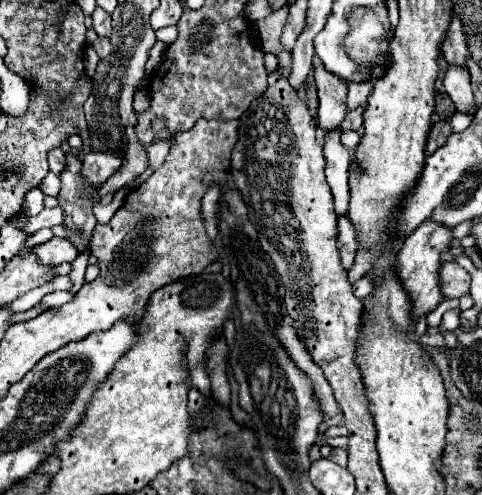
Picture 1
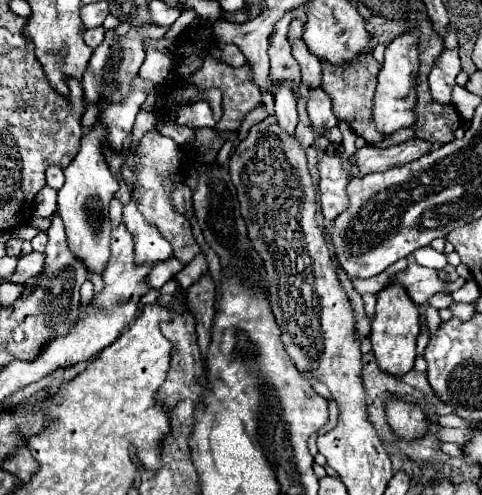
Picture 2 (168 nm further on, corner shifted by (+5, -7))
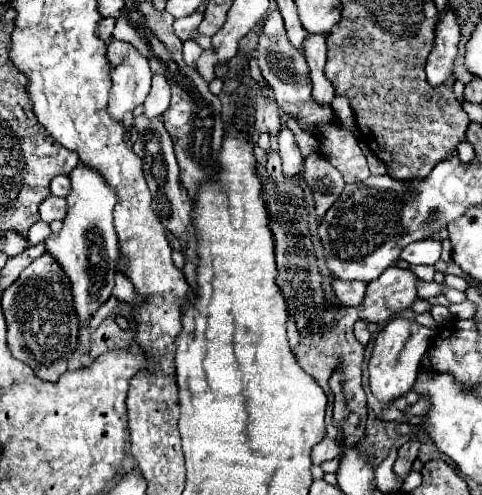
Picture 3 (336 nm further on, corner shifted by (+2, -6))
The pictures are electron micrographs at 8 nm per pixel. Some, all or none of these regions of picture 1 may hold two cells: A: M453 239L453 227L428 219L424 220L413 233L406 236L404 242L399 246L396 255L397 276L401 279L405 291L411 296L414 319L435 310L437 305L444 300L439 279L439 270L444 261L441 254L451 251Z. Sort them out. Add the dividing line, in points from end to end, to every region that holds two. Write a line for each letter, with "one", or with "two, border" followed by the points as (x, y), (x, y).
A: one

